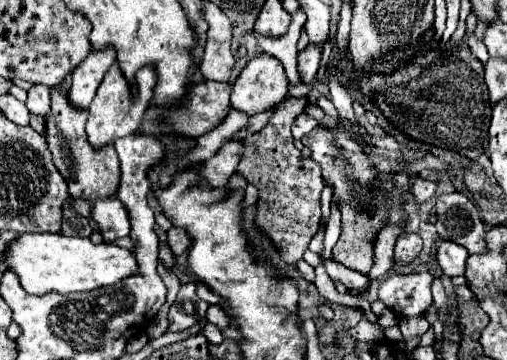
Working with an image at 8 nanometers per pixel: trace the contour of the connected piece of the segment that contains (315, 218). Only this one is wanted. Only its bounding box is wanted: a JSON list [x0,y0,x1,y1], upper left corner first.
[236,97,324,265]

